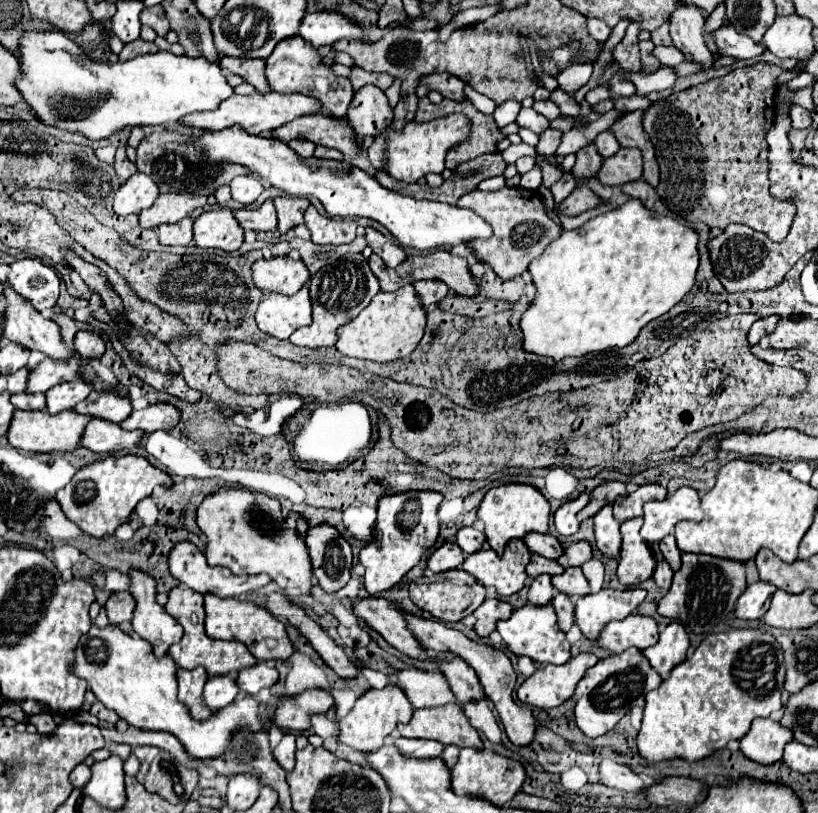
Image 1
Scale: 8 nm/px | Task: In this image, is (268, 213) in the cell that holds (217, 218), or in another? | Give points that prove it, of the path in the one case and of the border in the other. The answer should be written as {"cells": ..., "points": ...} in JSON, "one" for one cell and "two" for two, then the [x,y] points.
{"cells":"two","points":[[233,212],[236,221],[238,221],[240,227],[245,230]]}

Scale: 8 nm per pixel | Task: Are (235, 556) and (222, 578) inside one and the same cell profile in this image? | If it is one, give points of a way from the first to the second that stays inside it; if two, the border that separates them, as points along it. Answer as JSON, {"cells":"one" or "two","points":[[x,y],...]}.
{"cells":"two","points":[[205,553],[206,559],[208,560],[208,565],[228,568],[233,574],[266,574],[272,578],[272,581]]}

